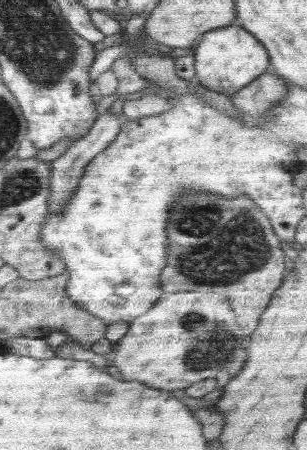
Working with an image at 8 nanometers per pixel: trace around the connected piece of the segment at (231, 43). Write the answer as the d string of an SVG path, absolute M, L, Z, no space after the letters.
M238 25L206 32L194 51L195 81L209 90L231 97L271 68L270 57L263 44Z

